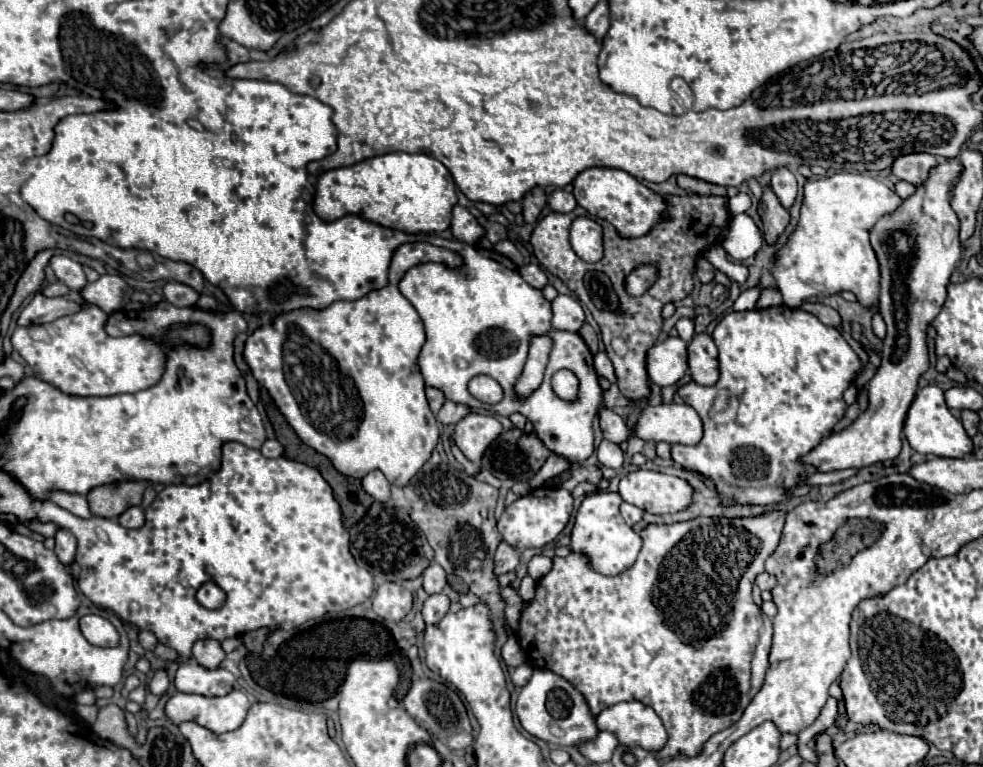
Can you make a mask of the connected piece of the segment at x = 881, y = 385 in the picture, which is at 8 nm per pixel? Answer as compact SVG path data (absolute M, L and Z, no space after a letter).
M957 159L941 161L931 171L931 177L921 187L917 187L915 195L905 199L903 205L895 213L881 217L875 223L875 229L871 231L871 245L873 245L873 249L879 257L879 265L881 265L879 313L883 315L885 325L887 325L887 337L885 337L883 349L881 349L881 367L877 369L875 377L869 381L869 397L871 397L869 409L865 413L861 413L859 419L851 427L829 435L827 439L821 441L819 447L815 447L807 457L803 457L803 461L815 465L821 473L841 471L841 469L849 469L849 467L867 467L877 461L895 459L901 451L901 429L903 429L907 409L917 393L919 377L929 369L927 327L945 303L949 277L961 257L959 219L949 205L951 189L955 187L959 173L961 173L961 165L957 163Z

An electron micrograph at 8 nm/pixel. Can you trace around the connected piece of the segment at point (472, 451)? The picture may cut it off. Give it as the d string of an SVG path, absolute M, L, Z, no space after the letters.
M469 413L455 425L455 443L463 451L463 455L477 463L481 461L485 449L495 441L495 437L503 431L501 423L493 415Z

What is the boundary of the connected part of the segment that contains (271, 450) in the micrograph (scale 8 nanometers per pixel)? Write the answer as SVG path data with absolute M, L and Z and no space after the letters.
M267 439L259 451L261 451L265 457L281 457L283 447L281 447L281 443L279 443L277 439Z

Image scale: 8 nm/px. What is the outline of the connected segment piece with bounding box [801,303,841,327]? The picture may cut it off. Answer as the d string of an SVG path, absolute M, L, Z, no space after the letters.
M803 303L801 309L813 313L823 325L829 325L829 327L839 327L839 325L841 325L839 313L837 313L833 307L829 307L829 305L821 305L821 303Z

